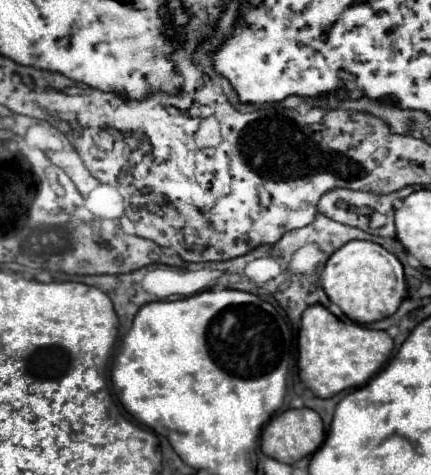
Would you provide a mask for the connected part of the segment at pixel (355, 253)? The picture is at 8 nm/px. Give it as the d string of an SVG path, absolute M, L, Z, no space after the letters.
M352 240L344 244L328 258L320 280L330 302L358 324L370 324L392 316L398 310L400 302L407 297L401 262L380 244L372 241Z

